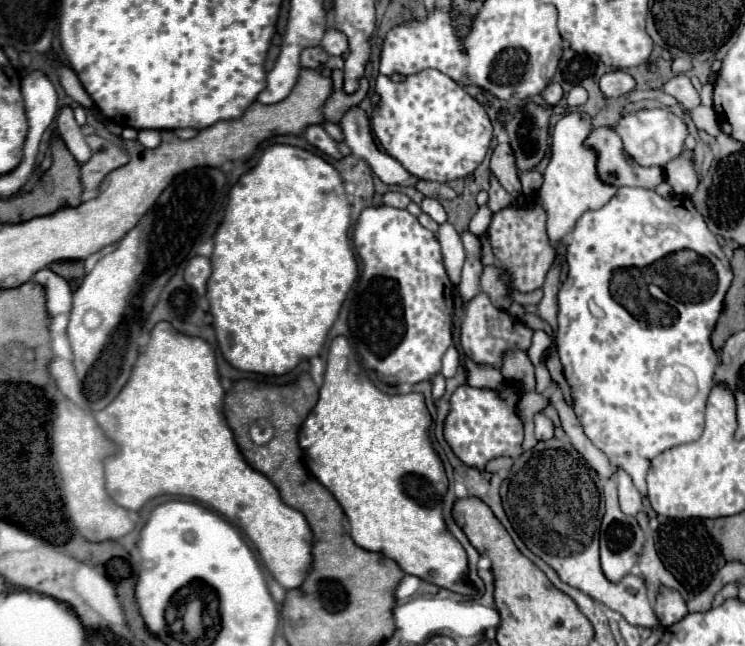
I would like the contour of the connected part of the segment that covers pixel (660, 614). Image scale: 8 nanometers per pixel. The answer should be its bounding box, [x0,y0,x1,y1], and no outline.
[653,585,689,627]

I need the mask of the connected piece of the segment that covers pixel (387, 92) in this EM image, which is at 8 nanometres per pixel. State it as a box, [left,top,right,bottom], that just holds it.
[371,69,493,183]

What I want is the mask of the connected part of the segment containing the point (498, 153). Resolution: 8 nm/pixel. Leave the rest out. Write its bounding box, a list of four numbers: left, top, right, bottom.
[491,143,522,197]

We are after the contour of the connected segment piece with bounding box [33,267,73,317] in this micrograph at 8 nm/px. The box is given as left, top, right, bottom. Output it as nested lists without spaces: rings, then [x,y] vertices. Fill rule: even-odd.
[[[45,267],[45,269],[37,271],[33,279],[39,285],[43,285],[47,291],[47,311],[51,317],[71,309],[71,295],[73,293],[71,293],[69,283],[61,275],[57,275],[49,267]]]

